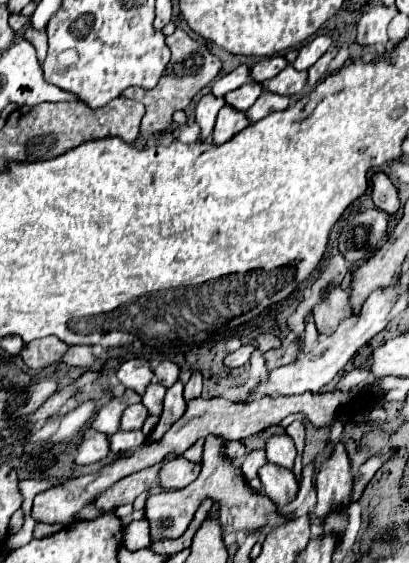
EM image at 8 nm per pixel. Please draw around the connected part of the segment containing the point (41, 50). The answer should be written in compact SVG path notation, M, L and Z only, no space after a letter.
M29 24L27 30L25 30L25 40L29 40L35 46L37 56L39 56L39 62L43 62L45 60L45 54L47 54L47 34L45 34L45 30L35 30Z

